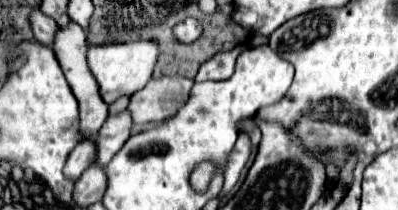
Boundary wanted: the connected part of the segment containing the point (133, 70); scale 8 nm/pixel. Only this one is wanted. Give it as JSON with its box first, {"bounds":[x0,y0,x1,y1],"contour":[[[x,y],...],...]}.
{"bounds":[87,42,159,104],"contour":[[[129,42],[129,44],[111,44],[111,46],[91,46],[87,52],[87,64],[91,74],[99,84],[99,94],[103,102],[113,104],[121,96],[131,96],[141,90],[153,74],[159,48],[155,42]]]}

